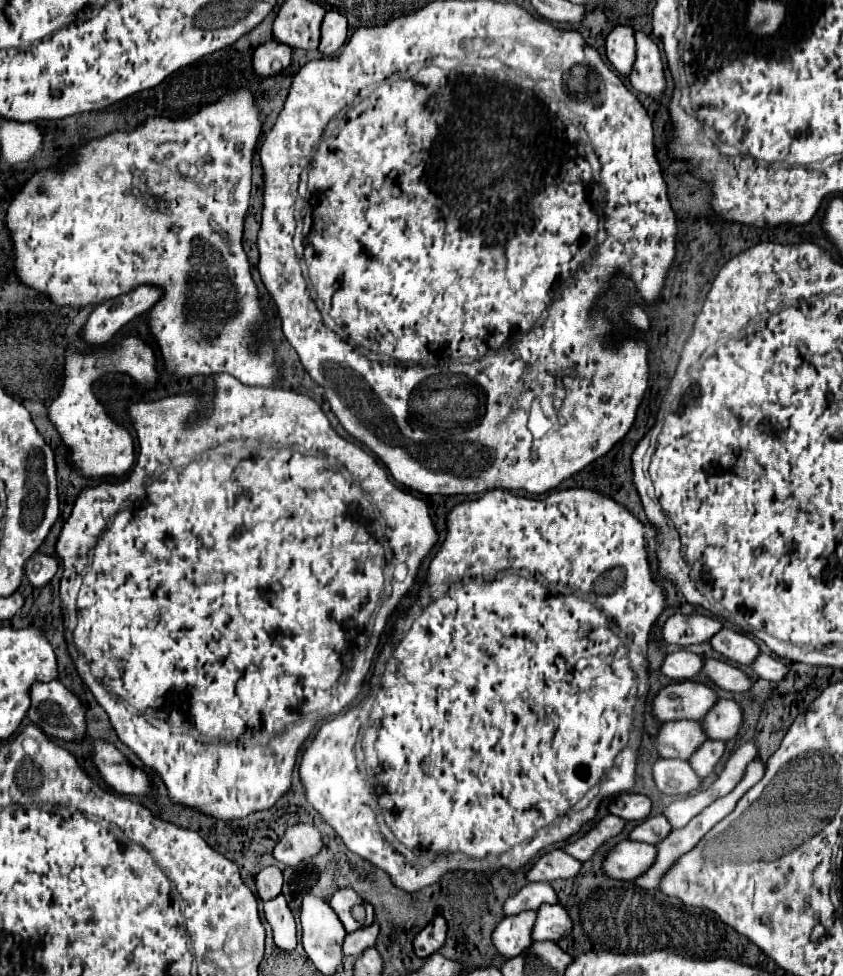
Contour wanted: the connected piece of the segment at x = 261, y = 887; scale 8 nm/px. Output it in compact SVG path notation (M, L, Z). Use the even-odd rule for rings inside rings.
M266 867L256 877L256 889L262 901L270 901L282 891L282 871L278 867Z

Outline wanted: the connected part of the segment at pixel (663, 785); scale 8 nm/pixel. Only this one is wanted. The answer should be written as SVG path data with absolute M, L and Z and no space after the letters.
M660 759L652 765L656 787L666 795L690 795L702 787L702 777L682 759Z

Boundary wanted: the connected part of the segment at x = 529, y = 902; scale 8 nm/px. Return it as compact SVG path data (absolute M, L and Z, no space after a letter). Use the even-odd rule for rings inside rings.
M528 883L514 897L510 897L510 901L506 901L504 913L518 915L518 913L528 911L528 909L538 911L544 903L548 903L548 905L558 903L558 895L550 887L550 883Z

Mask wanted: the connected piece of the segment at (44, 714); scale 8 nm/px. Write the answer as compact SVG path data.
M60 681L34 685L34 689L30 691L30 697L32 697L32 707L30 707L28 719L32 723L36 723L46 735L58 737L62 741L74 741L74 743L80 743L86 737L86 733L88 733L88 729L86 729L86 707Z

